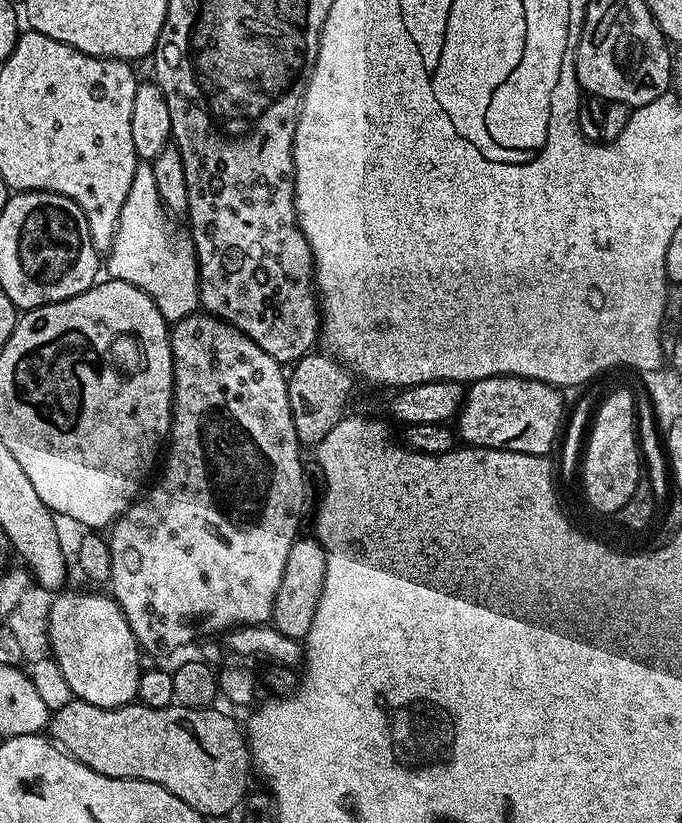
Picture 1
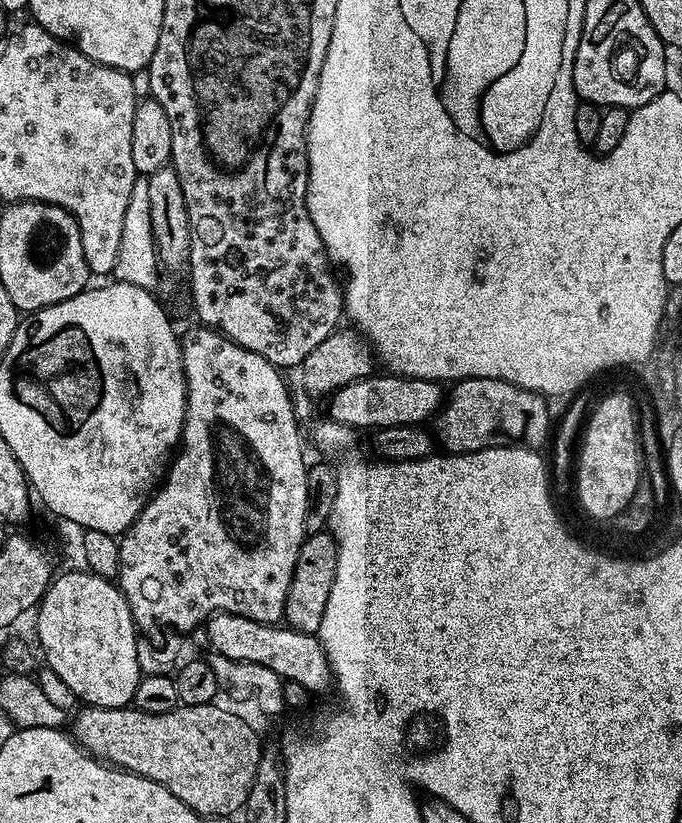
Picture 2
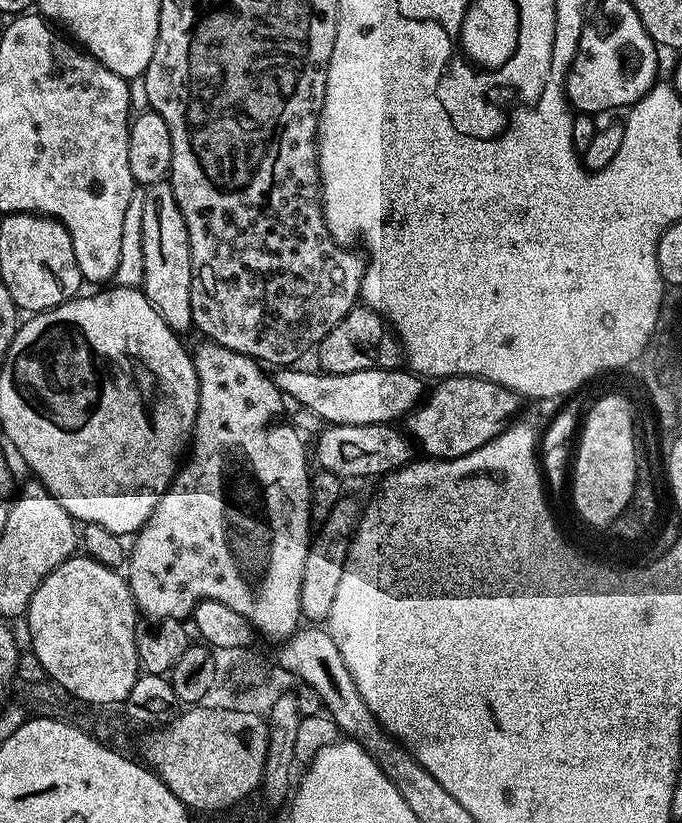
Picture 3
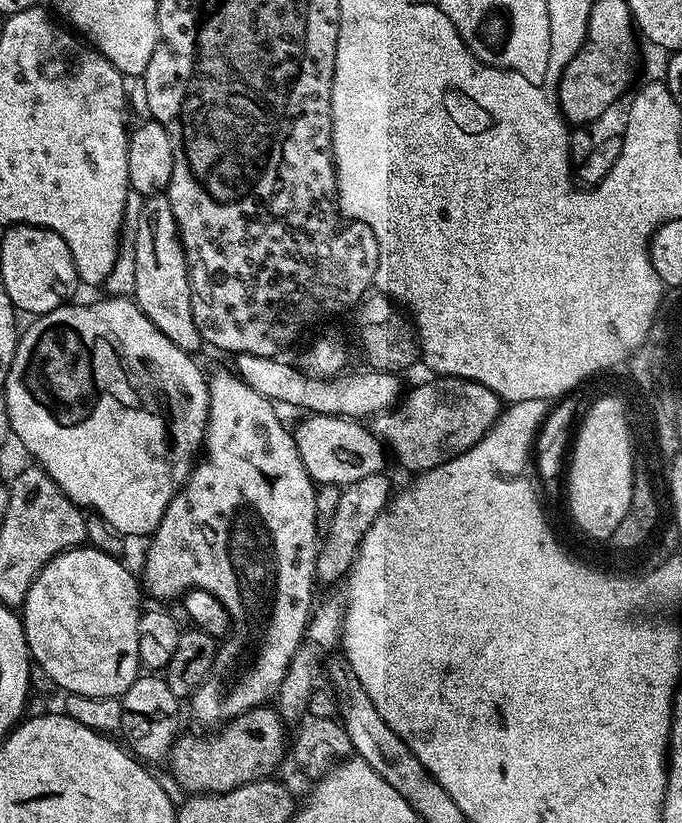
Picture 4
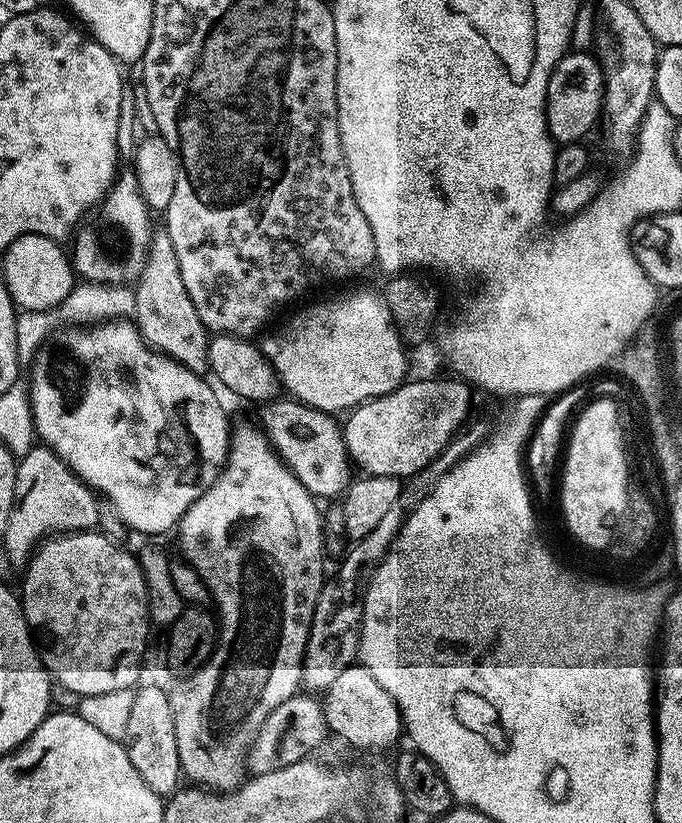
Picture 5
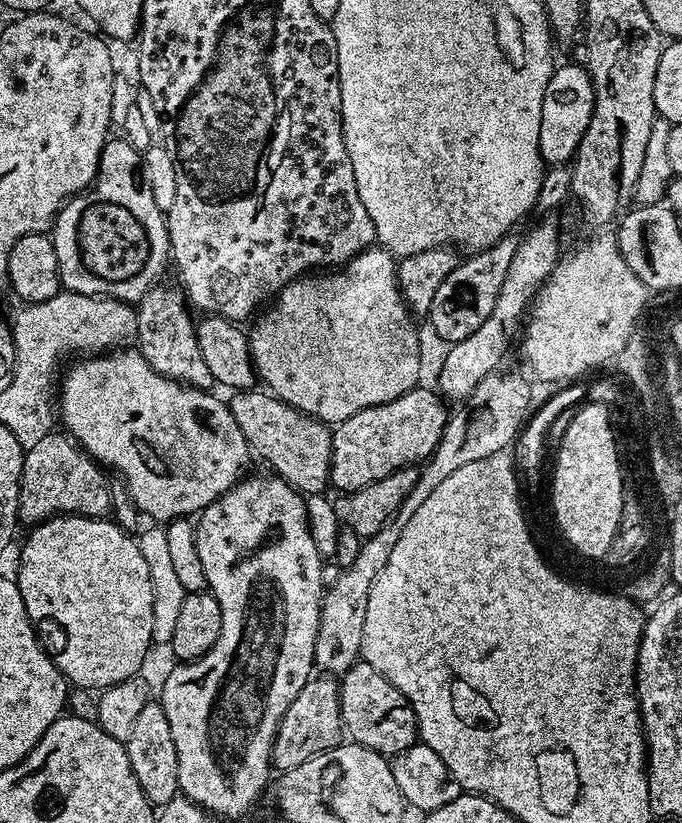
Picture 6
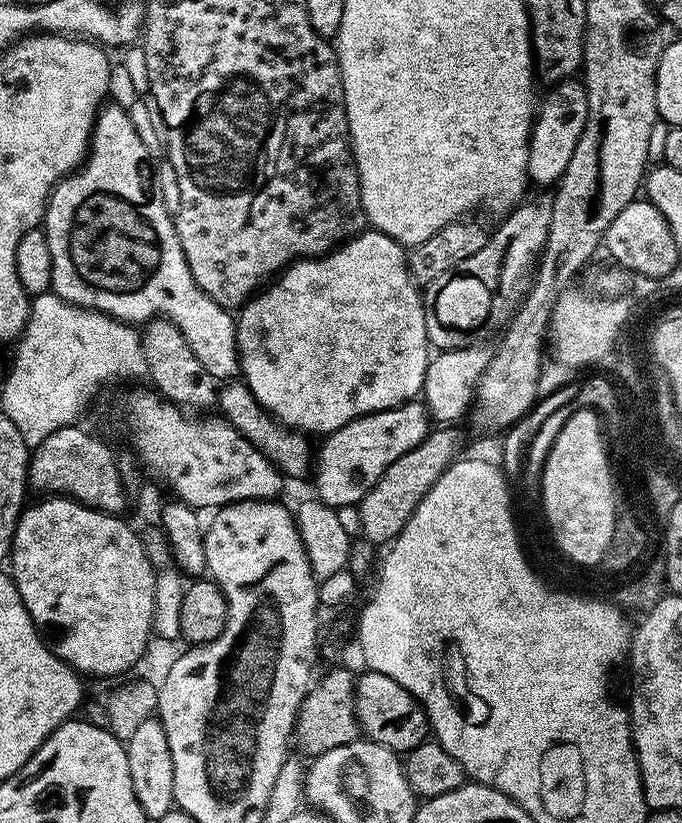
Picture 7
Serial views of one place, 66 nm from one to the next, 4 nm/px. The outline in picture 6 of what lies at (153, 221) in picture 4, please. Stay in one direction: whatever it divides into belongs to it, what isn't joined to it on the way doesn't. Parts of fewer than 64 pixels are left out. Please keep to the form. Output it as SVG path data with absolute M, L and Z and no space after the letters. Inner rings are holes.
M164 287L152 288L135 305L137 314L135 347L142 354L142 358L146 358L146 362L150 362L154 370L158 370L158 374L177 380L179 384L189 384L191 388L211 389L214 381L210 369L202 359L202 350L196 337L197 321L192 320L193 313L186 303L186 297L179 287Z

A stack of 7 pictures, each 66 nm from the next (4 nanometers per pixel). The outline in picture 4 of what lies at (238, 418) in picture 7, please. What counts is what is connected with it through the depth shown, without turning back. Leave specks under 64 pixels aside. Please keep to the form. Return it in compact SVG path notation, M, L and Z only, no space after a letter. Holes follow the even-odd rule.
M308 414L303 417L297 428L294 428L296 438L296 449L302 458L302 466L306 466L306 474L317 485L337 484L343 486L350 482L358 482L358 478L366 478L369 474L384 472L384 456L386 460L386 449L383 440L372 431L371 427L364 428L359 419L346 416L321 416L319 414Z

